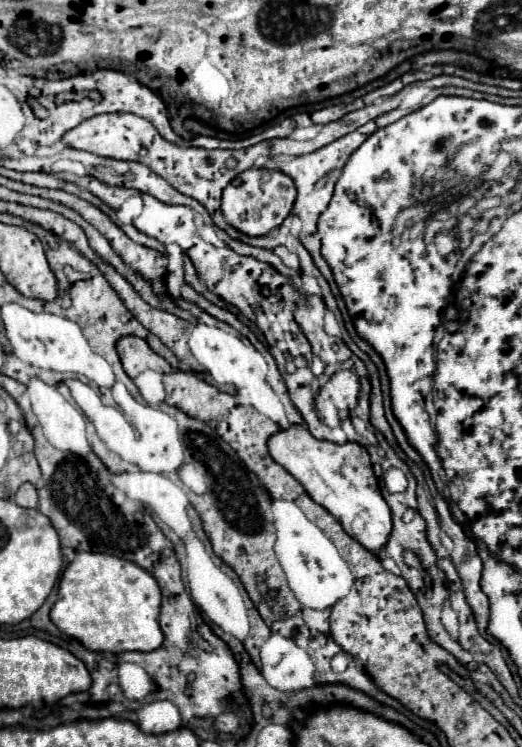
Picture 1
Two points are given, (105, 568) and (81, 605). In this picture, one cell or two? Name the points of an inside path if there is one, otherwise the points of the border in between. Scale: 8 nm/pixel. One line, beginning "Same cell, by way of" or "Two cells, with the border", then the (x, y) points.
Same cell, by way of (89, 586)

